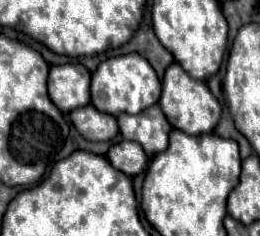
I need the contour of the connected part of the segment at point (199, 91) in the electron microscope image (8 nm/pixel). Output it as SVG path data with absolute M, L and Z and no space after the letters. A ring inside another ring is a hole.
M179 63L169 65L169 69L165 71L165 77L163 77L163 93L161 93L159 105L161 105L167 121L171 123L171 127L173 129L179 129L179 131L183 131L187 135L213 133L213 129L217 127L217 123L221 119L221 105L213 97L213 93L209 91L207 83L195 81L193 77L189 77L181 69Z

